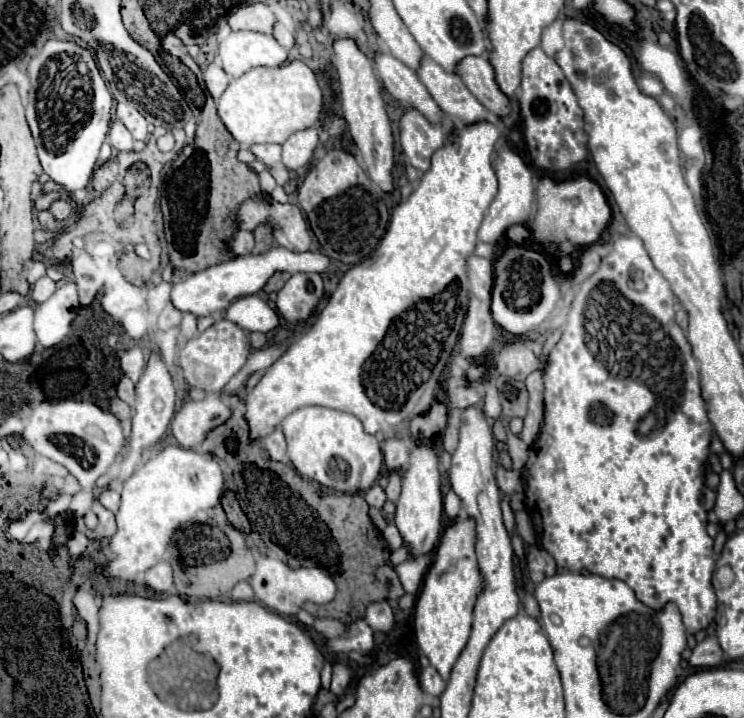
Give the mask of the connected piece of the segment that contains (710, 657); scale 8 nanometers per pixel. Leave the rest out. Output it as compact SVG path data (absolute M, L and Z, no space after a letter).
M706 636L692 650L690 664L696 666L696 668L714 668L714 666L718 666L722 662L722 658L724 658L724 654L722 654L722 648L718 646L716 636Z

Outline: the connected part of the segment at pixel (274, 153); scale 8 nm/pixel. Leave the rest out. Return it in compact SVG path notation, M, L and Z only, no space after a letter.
M254 144L248 148L258 160L262 160L266 166L274 166L280 162L282 146L280 144Z

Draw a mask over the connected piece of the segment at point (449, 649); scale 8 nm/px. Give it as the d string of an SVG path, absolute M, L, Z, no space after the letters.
M466 516L466 518L456 518L454 524L450 524L440 540L440 546L436 550L434 562L424 578L424 586L422 592L418 594L416 606L414 606L414 634L416 634L416 642L420 646L420 650L428 656L430 664L440 672L440 676L444 680L448 680L450 670L454 666L454 662L458 660L460 652L464 650L468 636L470 636L470 628L472 628L472 608L476 602L476 596L480 594L480 590L484 588L484 580L476 562L476 522L474 518Z

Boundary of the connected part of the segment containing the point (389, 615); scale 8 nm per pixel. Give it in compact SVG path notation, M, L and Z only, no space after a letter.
M382 600L382 602L372 602L372 604L366 608L364 620L368 622L370 628L388 632L388 630L394 626L394 612L392 612L390 604L384 602L384 600Z

